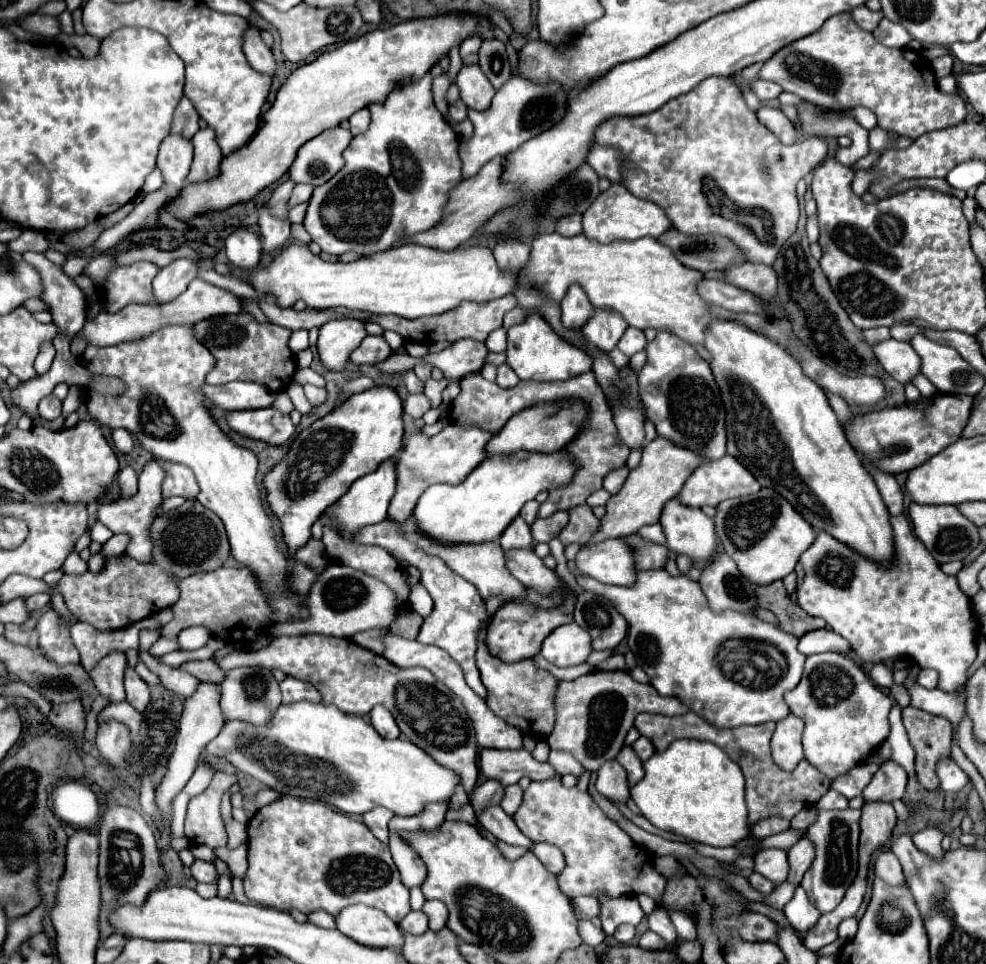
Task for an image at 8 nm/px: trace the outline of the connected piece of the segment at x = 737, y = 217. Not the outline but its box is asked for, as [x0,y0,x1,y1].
[594,77,828,265]

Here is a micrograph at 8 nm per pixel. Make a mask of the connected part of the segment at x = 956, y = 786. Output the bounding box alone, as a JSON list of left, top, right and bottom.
[936,757,970,793]

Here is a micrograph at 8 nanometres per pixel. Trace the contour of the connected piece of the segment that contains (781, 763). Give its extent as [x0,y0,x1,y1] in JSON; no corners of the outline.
[772,715,804,771]

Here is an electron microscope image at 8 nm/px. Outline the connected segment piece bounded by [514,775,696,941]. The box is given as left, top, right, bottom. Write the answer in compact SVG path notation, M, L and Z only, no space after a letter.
M560 775L544 781L532 781L528 791L524 791L520 809L514 813L514 821L518 823L520 831L534 843L546 841L560 847L566 859L566 867L558 877L558 885L570 899L580 895L594 897L598 891L606 891L606 895L644 893L656 901L658 909L668 913L678 931L678 939L696 939L695 923L684 912L672 911L662 905L666 877L662 877L648 861L648 853L634 845L632 837L626 835L626 831L620 829L616 821L602 813L602 809L586 791L580 791L578 787L564 787Z

